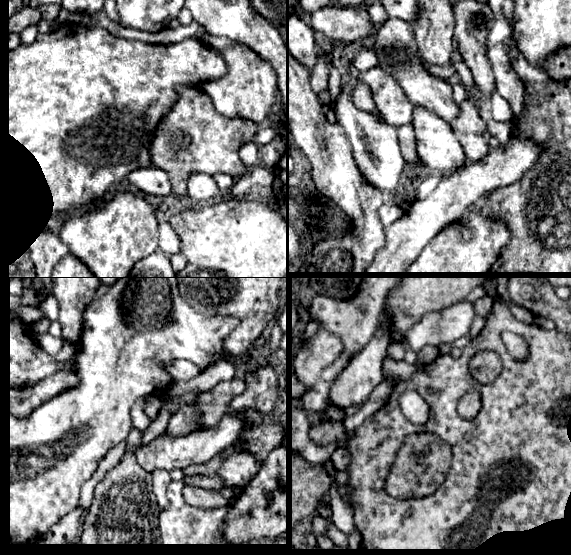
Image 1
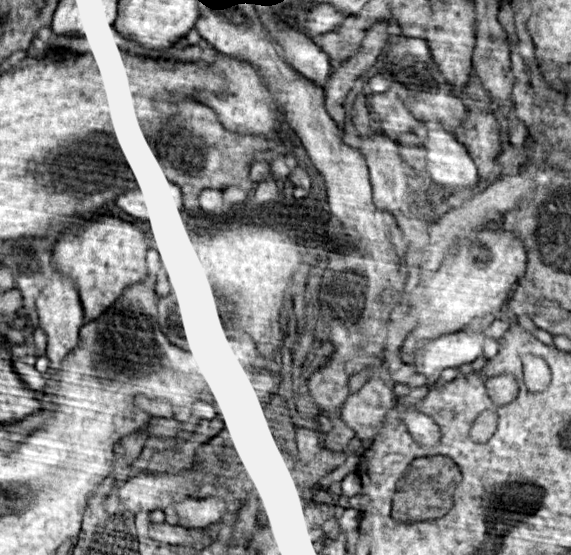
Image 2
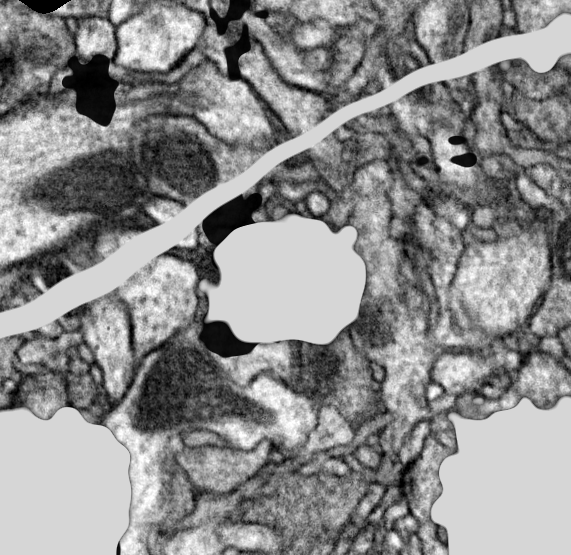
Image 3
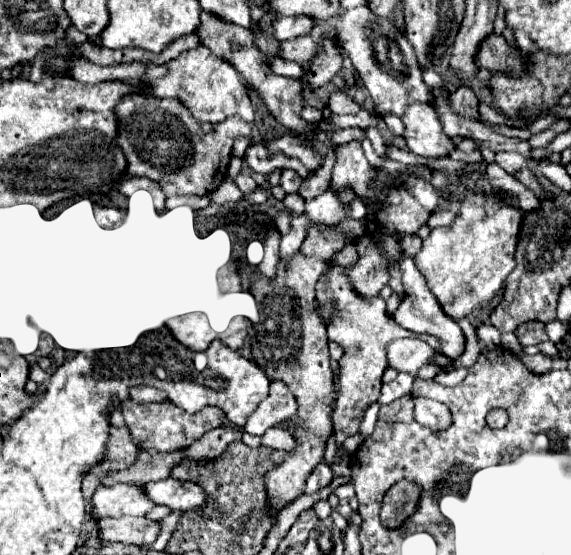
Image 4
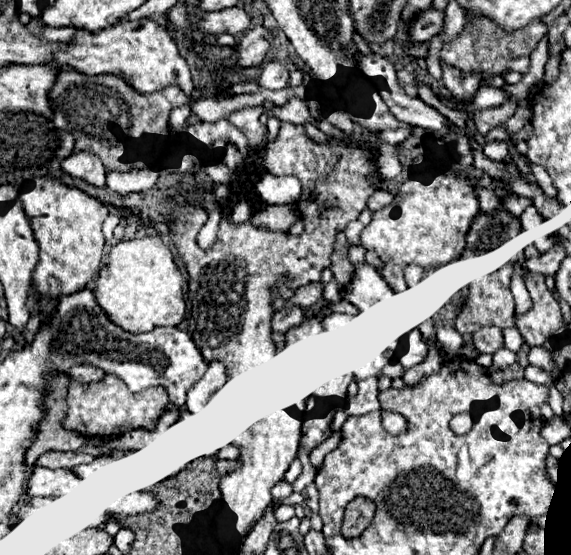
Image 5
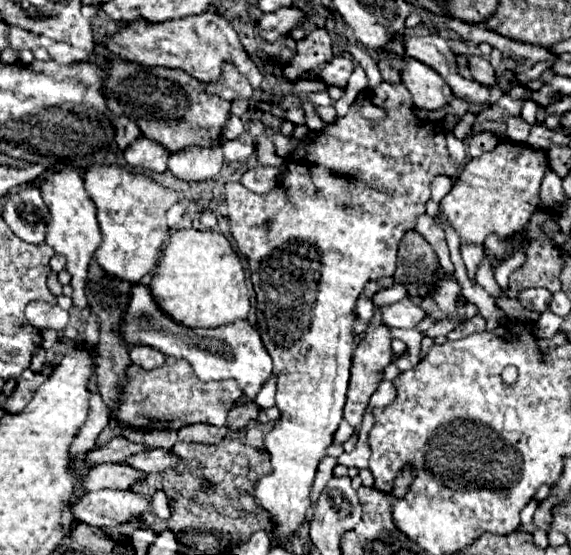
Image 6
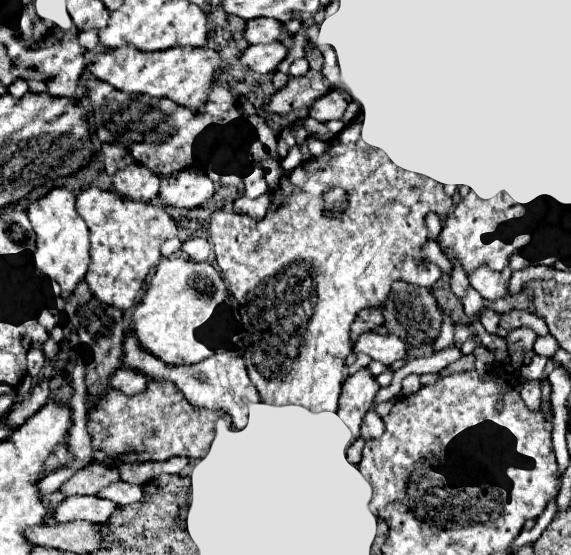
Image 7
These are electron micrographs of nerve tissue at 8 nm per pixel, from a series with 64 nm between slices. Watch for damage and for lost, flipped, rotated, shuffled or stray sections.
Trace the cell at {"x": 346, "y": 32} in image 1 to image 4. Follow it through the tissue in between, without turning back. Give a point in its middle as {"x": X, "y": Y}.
{"x": 302, "y": 49}

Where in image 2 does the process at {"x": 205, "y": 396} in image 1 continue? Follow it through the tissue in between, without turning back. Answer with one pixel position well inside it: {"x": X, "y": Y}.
{"x": 160, "y": 455}

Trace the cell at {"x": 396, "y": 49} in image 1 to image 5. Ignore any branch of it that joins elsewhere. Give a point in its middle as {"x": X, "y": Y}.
{"x": 304, "y": 8}

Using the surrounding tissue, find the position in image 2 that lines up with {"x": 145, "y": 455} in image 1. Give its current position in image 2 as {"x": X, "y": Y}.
{"x": 129, "y": 492}

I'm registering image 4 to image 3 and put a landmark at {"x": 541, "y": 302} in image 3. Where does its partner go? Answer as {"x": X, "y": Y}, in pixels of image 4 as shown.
{"x": 503, "y": 293}

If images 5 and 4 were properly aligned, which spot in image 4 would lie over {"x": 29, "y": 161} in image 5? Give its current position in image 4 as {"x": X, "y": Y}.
{"x": 86, "y": 182}

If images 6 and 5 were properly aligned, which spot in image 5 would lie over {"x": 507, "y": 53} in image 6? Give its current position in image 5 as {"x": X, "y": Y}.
{"x": 446, "y": 71}

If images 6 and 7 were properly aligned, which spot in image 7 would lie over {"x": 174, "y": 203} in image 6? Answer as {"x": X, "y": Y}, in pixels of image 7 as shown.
{"x": 166, "y": 233}

